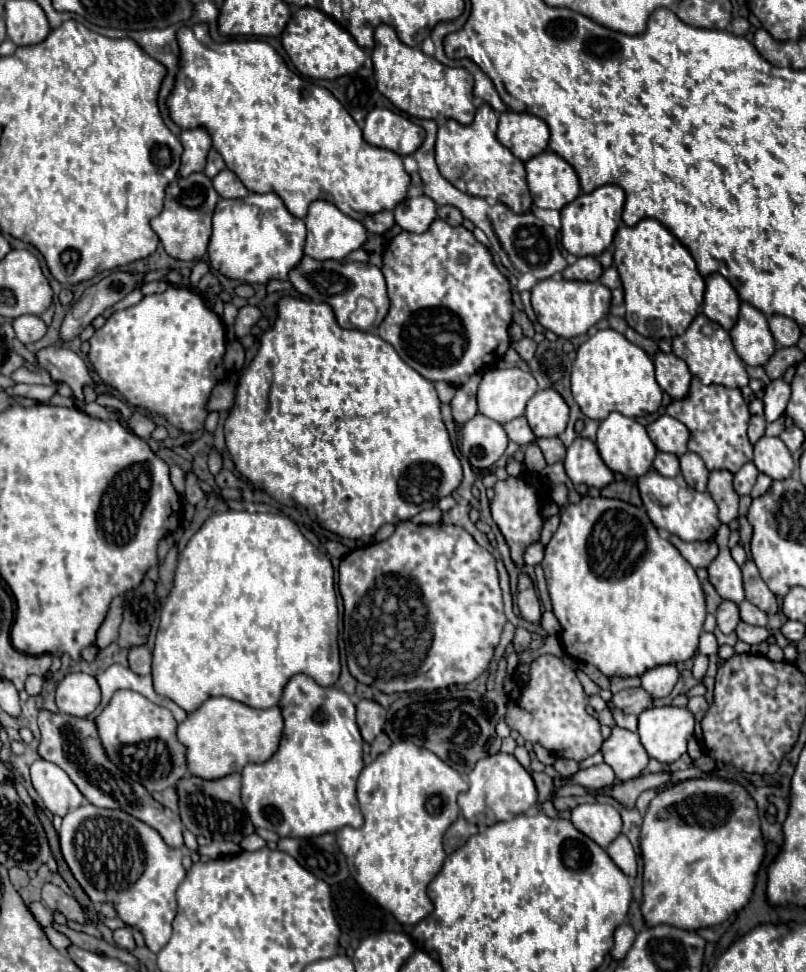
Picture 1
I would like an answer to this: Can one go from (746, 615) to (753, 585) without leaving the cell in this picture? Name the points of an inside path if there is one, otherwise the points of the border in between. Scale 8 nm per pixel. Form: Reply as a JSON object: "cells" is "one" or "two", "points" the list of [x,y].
{"cells":"two","points":[[745,600],[750,601],[750,603],[753,603],[756,607],[759,607],[762,611],[764,611],[764,613],[766,613],[766,615],[769,616]]}

